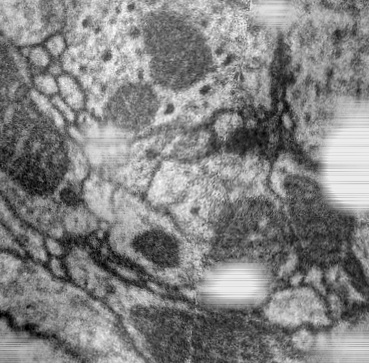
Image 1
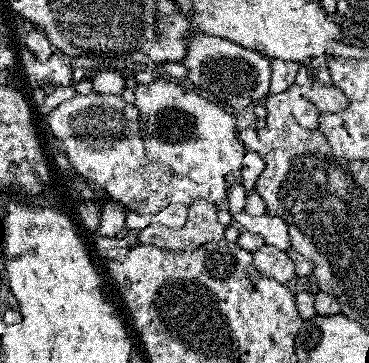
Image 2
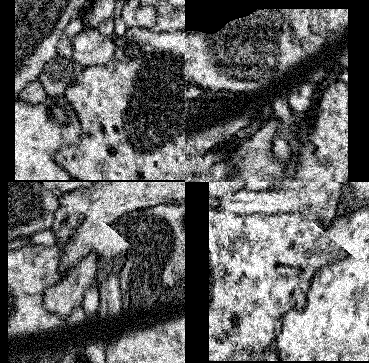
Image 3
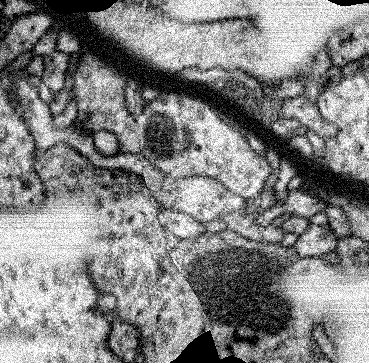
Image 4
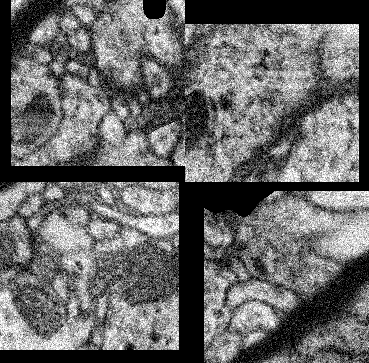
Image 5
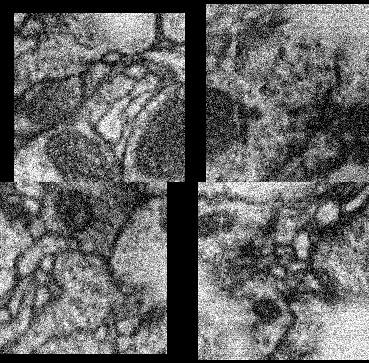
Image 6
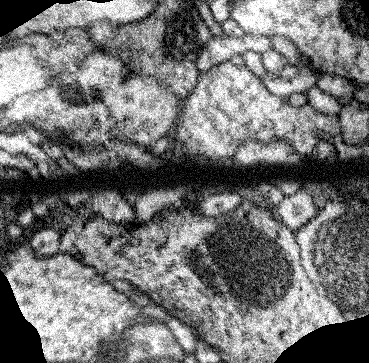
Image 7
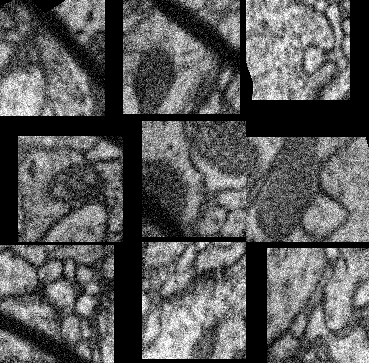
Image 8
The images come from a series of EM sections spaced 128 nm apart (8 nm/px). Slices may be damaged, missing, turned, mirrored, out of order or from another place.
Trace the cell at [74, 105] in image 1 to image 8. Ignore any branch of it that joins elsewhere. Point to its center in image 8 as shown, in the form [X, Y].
[237, 222]

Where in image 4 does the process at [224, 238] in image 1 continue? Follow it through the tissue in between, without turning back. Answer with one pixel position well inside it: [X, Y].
[100, 79]

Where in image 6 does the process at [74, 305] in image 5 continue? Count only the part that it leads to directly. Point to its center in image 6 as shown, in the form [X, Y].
[110, 127]

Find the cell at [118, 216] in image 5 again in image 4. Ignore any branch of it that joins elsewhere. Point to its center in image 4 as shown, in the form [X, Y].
[181, 226]

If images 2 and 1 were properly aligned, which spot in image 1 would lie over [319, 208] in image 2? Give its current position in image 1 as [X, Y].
[28, 135]

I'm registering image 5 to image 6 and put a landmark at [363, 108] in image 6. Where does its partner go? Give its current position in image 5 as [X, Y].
[344, 98]

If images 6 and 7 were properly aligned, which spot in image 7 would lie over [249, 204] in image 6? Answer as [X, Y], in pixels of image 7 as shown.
[55, 95]

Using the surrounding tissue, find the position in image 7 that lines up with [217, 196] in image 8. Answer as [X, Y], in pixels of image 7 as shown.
[281, 219]

